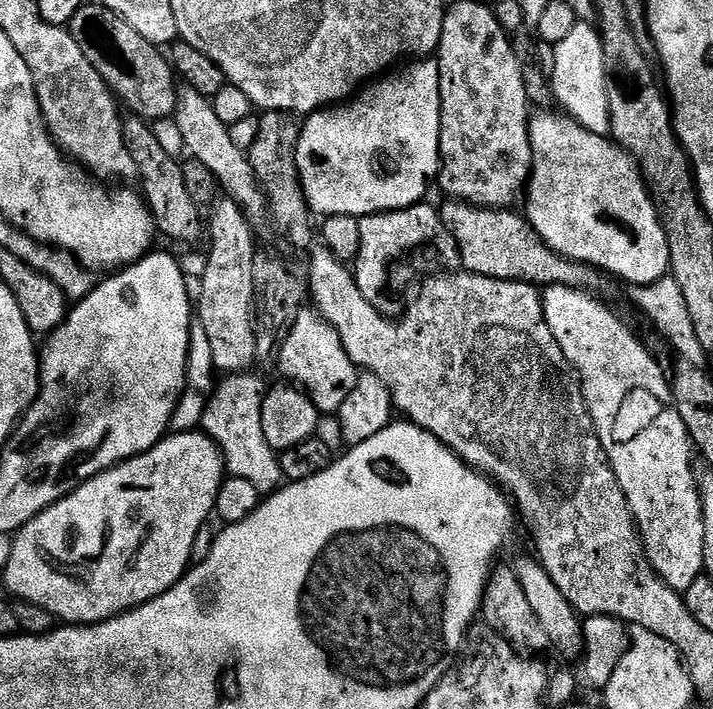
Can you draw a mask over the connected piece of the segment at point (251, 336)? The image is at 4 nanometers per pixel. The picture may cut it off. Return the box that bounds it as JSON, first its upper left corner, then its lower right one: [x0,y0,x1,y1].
[198,198,258,374]

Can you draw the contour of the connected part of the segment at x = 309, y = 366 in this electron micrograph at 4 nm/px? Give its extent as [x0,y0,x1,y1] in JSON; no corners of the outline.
[279,311,359,414]

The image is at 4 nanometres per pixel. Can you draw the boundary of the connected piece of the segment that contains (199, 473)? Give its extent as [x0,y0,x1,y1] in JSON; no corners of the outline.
[2,431,226,626]

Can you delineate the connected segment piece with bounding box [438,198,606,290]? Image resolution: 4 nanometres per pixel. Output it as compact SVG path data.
M451 198L443 201L438 211L444 229L454 241L455 251L460 252L463 271L472 273L473 276L498 278L510 282L522 282L547 286L561 284L571 288L585 290L600 290L606 281L605 273L599 268L583 264L577 260L567 260L562 254L550 250L546 242L532 229L523 215L516 210L506 208L480 208L476 204L465 204L462 200Z

